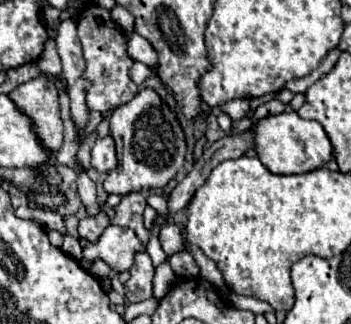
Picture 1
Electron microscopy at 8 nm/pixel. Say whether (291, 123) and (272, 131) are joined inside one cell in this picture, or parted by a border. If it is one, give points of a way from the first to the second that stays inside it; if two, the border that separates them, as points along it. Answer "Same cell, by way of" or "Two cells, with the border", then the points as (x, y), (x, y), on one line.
Same cell, by way of (283, 129)

